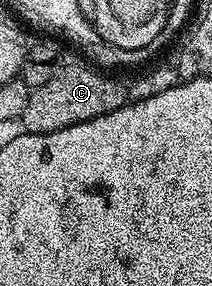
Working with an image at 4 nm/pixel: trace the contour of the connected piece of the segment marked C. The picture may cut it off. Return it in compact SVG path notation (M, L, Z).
M64 63L45 82L45 86L37 86L29 94L29 103L21 117L22 131L33 134L49 134L57 130L65 130L82 120L92 120L106 112L117 110L121 105L128 103L129 88L126 83L106 76L98 67L86 68L83 64Z

